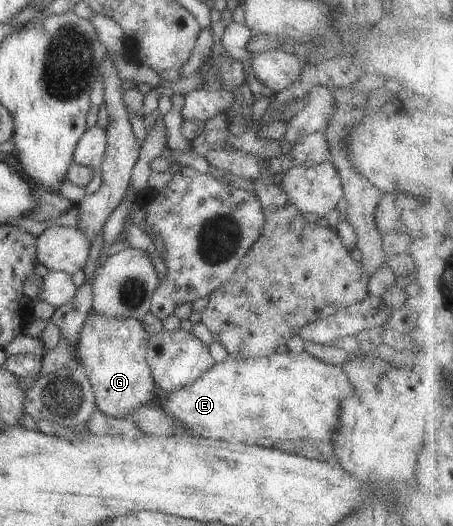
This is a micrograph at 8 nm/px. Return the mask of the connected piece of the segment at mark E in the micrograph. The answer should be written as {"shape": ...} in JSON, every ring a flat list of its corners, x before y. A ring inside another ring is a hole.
{"shape":[[306,351,292,352,273,352,270,356,260,356,260,358,232,358,230,354,226,358,218,363,215,363,212,368,208,368,202,376,194,384,190,386,182,386,179,390,174,390,170,394,158,393,154,404,159,404,160,408,164,409,166,414,174,416,180,424,184,424,186,428,190,428,194,432,195,436,202,436,204,438,212,439,220,438,220,440,226,440,228,442,238,442,246,444,256,444,256,443,269,443,273,441,296,441,296,440,328,440,331,442,332,434,334,430,340,426,340,404,344,398,348,398,348,394,354,390,352,384,350,384,350,379,346,376,346,372,342,370,340,364,334,365,328,362,323,362,317,357,308,354]]}

